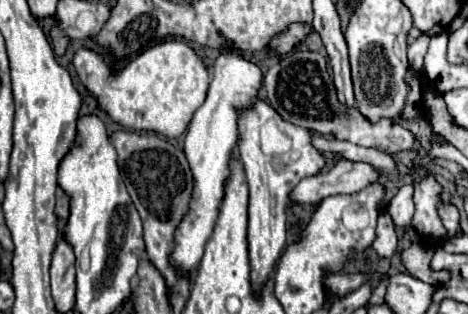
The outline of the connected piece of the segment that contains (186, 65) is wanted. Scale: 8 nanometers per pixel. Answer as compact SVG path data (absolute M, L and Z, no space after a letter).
M180 39L162 41L142 51L128 61L122 71L106 65L102 53L80 47L74 55L74 67L82 85L96 97L98 107L106 111L112 121L132 131L154 131L166 137L178 137L186 131L210 85L210 71L204 61Z

